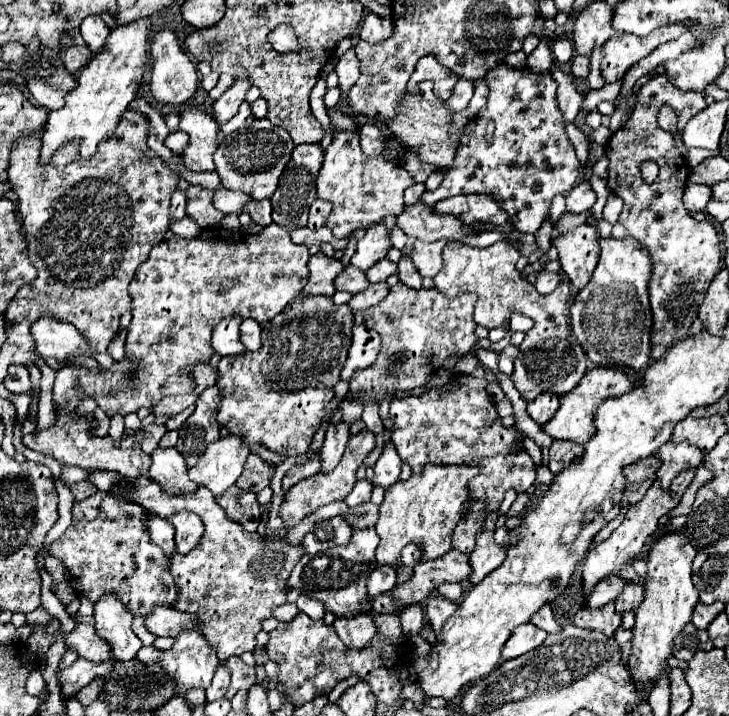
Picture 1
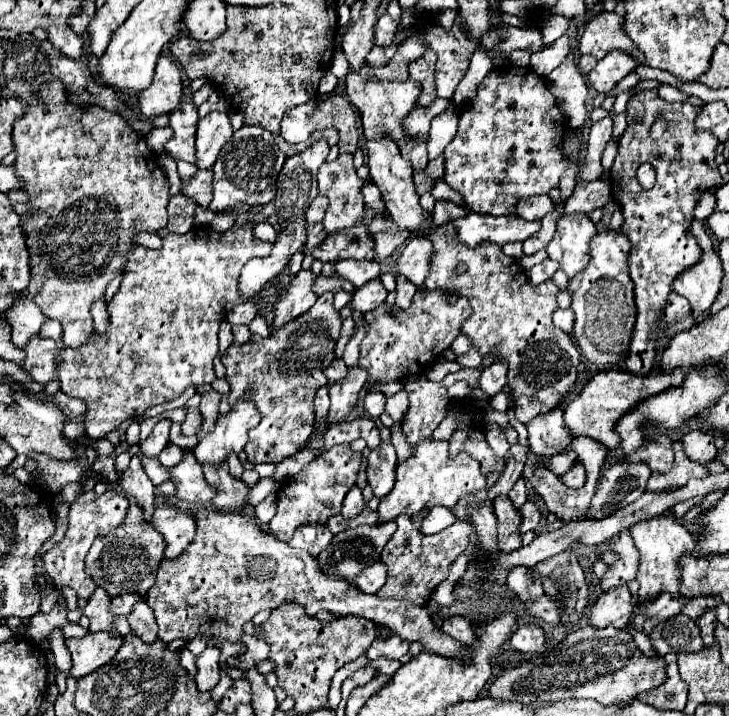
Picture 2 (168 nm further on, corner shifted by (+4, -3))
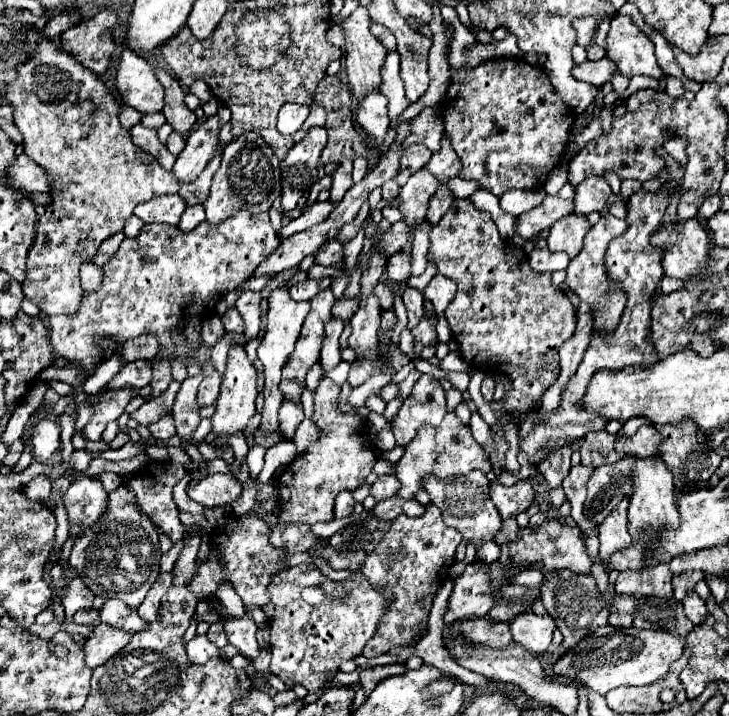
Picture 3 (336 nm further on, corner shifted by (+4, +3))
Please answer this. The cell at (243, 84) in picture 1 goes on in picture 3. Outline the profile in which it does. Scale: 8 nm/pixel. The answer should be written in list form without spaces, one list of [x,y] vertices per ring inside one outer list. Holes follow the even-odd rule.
[[[213,116],[207,118],[207,122],[189,136],[183,152],[177,156],[173,174],[177,176],[179,184],[193,182],[203,172],[203,168],[207,166],[217,148],[219,148],[219,118]]]

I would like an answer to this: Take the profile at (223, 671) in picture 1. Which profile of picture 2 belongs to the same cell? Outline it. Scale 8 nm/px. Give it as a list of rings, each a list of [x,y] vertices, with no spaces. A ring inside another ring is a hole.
[[[205,648],[205,652],[197,658],[197,688],[199,692],[213,690],[221,680],[221,668],[219,668],[219,648]]]

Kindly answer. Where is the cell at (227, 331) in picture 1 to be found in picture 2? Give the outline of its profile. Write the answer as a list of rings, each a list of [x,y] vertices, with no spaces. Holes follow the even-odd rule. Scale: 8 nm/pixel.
[[[245,302],[245,304],[239,304],[235,306],[229,314],[227,314],[227,322],[231,326],[239,326],[239,324],[251,324],[251,320],[257,316],[255,312],[255,304],[251,302]]]

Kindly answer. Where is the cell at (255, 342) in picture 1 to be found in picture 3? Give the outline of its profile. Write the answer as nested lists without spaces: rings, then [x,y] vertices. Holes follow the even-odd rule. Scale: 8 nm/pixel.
[[[229,308],[221,314],[221,322],[225,326],[227,332],[237,332],[241,334],[243,332],[243,318],[239,318],[239,312],[235,308]]]

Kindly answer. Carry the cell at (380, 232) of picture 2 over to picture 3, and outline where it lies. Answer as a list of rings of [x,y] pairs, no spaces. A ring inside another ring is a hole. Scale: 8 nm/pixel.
[[[423,166],[421,170],[417,170],[407,184],[401,190],[401,206],[399,210],[403,212],[403,220],[407,222],[407,226],[411,226],[411,222],[415,220],[423,220],[425,212],[429,208],[429,200],[433,198],[435,190],[439,186],[439,180],[429,172],[427,166]]]

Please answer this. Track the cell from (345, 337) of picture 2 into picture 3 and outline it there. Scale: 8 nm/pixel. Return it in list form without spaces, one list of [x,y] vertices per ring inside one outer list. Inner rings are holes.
[[[339,298],[337,304],[333,306],[333,314],[335,318],[343,318],[343,320],[349,320],[359,308],[359,300],[357,298]]]

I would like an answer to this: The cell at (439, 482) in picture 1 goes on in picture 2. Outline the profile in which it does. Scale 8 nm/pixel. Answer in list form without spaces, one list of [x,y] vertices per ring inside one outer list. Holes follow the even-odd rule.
[[[421,440],[415,446],[415,452],[409,460],[401,462],[397,466],[397,482],[393,490],[381,498],[379,502],[379,522],[395,520],[399,514],[415,516],[423,510],[427,510],[431,504],[445,504],[445,508],[455,508],[459,498],[477,494],[479,490],[485,490],[487,482],[485,476],[479,470],[479,462],[461,452],[455,458],[449,458],[447,442],[439,440]]]

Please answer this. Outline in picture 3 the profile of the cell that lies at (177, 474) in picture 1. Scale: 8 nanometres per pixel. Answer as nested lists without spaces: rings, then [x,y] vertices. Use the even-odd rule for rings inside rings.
[[[207,474],[199,486],[189,488],[189,498],[203,506],[229,506],[241,498],[241,484],[233,474]]]

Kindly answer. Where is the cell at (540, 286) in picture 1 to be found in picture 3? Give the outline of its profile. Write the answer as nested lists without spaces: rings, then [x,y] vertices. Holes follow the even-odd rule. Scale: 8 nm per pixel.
[[[533,248],[529,252],[529,264],[535,272],[543,274],[543,272],[557,272],[557,270],[565,270],[567,264],[569,264],[569,256],[563,254],[563,252],[551,252],[549,248]]]

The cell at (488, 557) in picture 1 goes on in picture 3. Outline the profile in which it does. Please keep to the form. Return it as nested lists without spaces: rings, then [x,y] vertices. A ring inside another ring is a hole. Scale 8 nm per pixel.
[[[521,480],[513,486],[503,486],[501,482],[489,484],[489,496],[493,504],[497,506],[503,520],[509,516],[517,516],[523,510],[527,510],[535,500],[535,490],[531,480]]]

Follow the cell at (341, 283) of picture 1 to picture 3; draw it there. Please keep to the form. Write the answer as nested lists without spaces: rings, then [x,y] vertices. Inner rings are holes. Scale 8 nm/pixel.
[[[323,278],[323,280],[305,280],[305,282],[297,282],[293,288],[291,288],[291,298],[293,300],[311,300],[317,292],[325,290],[331,286],[331,280],[329,278]]]

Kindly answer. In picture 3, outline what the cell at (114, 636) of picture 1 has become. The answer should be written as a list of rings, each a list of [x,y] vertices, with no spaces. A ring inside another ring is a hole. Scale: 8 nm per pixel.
[[[71,578],[67,580],[65,586],[65,594],[63,594],[63,606],[65,606],[65,618],[67,622],[73,618],[73,614],[81,608],[91,608],[91,600],[93,600],[93,592],[85,586],[85,582],[81,578]]]

